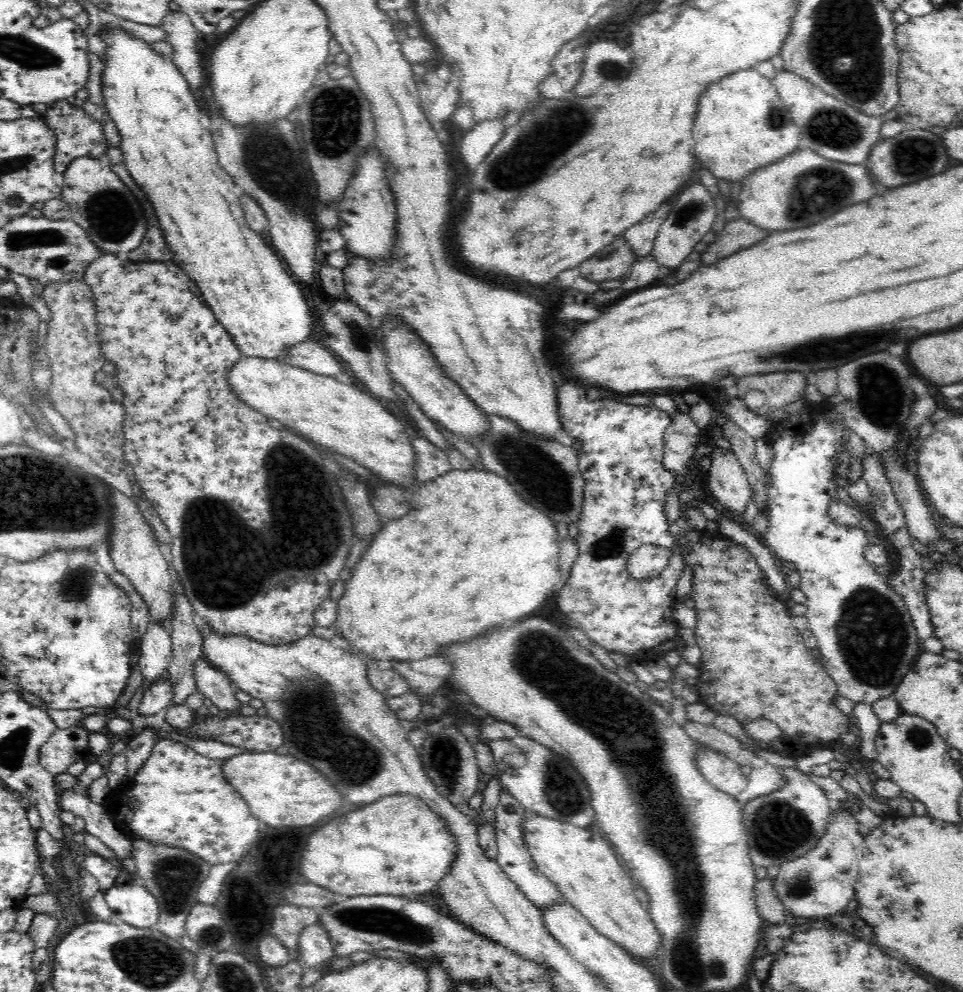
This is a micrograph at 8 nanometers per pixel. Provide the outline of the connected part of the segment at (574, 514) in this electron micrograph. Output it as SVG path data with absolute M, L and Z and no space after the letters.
M486 415L490 421L488 434L476 442L474 447L480 453L480 460L489 472L502 476L515 488L522 500L541 510L558 524L579 524L582 506L584 506L584 478L581 475L578 451L555 440L546 440L535 434L524 432L513 420L503 416Z

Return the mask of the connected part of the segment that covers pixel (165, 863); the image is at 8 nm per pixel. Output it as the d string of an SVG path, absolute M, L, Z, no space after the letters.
M133 839L133 861L140 876L146 881L145 888L156 898L159 904L159 920L151 928L163 932L172 940L180 941L185 929L185 922L194 904L198 904L198 890L202 882L208 878L211 866L198 856L184 849L168 847L168 845L154 845L146 840Z

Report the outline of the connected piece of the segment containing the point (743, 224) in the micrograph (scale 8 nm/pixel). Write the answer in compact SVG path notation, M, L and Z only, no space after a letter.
M744 217L733 219L725 224L725 227L717 233L716 240L702 253L702 264L714 264L720 258L726 258L742 248L748 248L766 236L768 232L756 227Z

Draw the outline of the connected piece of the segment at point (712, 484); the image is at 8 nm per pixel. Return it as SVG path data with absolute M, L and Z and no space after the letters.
M715 447L710 454L712 467L708 471L708 492L729 516L742 516L751 498L751 485L744 468L731 449Z

